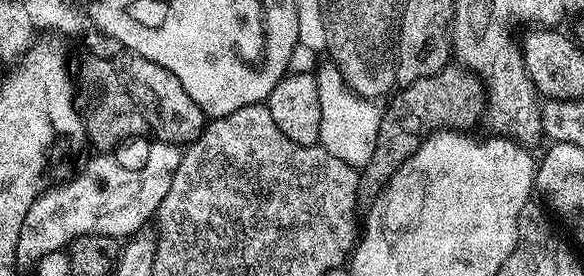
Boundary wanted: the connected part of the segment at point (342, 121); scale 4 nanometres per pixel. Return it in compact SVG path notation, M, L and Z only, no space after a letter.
M320 63L314 73L317 94L321 97L321 134L319 144L333 158L352 164L357 170L373 158L373 146L377 146L377 130L383 117L380 105L374 99L359 96L341 74L336 64Z

